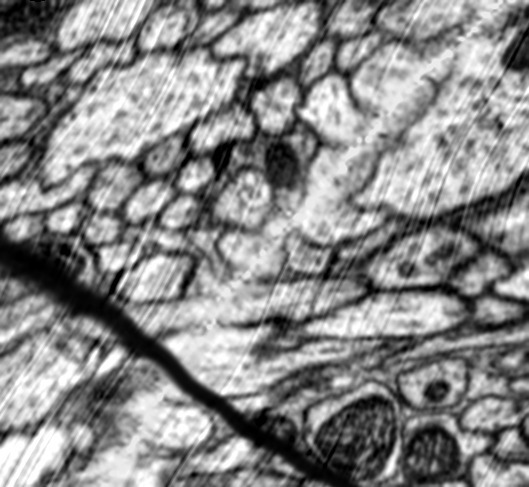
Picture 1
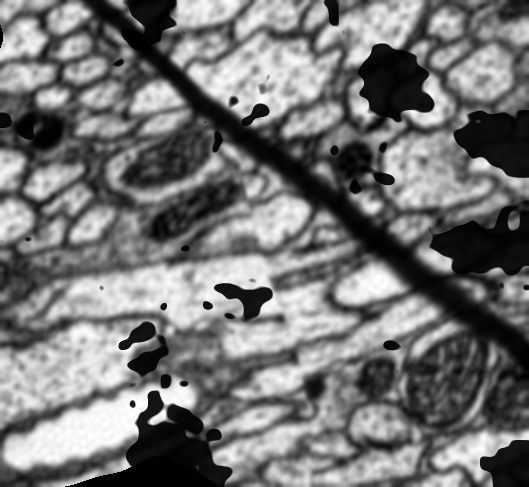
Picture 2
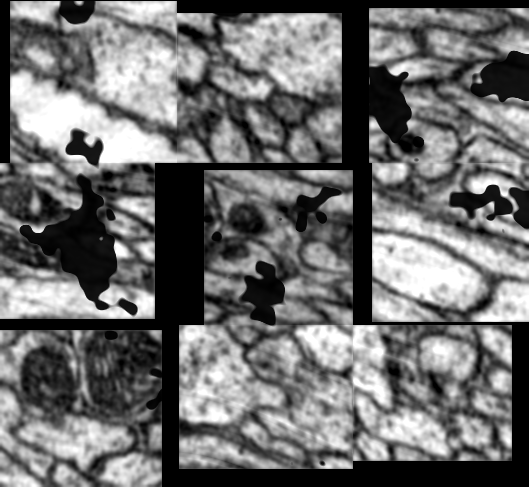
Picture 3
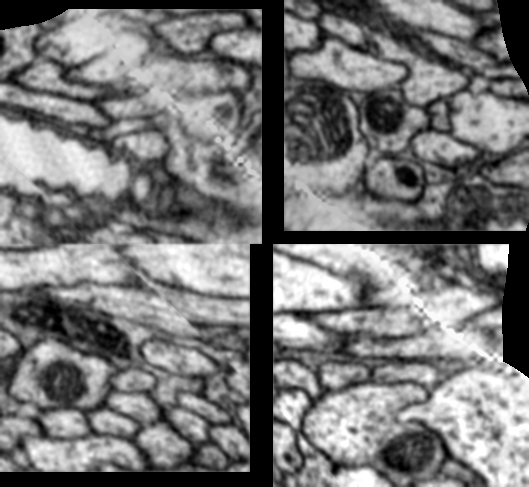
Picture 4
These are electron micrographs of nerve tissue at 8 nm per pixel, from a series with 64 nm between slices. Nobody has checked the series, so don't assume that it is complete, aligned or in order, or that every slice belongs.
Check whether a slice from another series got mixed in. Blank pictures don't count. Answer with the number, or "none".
none

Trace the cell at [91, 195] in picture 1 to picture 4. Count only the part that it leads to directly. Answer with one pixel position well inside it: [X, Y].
[166, 448]

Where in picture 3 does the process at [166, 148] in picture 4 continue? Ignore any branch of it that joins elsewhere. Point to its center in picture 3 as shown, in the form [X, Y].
[323, 256]

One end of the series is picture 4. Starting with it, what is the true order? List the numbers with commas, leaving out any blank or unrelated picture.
4, 3, 2, 1

